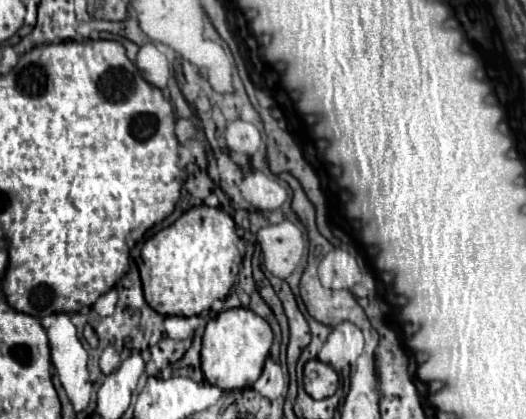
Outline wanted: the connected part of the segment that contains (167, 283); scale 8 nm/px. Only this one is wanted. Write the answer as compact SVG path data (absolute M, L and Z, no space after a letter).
M206 205L192 207L176 223L150 237L141 249L139 271L146 303L154 307L154 311L158 311L160 315L192 317L192 315L200 315L202 311L208 311L212 303L224 299L236 283L238 267L242 261L240 241L240 237L236 235L234 219L228 213L224 213L218 207L216 209Z

